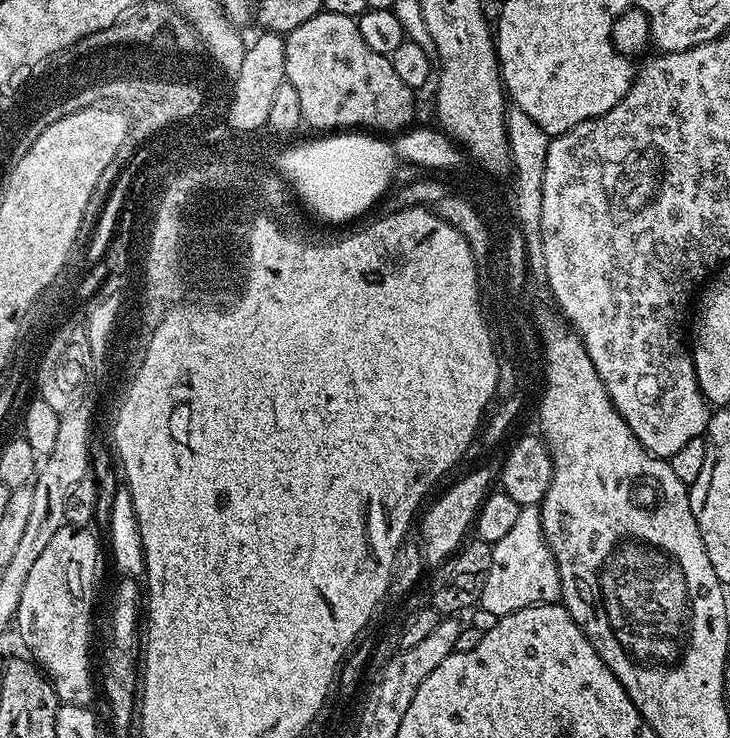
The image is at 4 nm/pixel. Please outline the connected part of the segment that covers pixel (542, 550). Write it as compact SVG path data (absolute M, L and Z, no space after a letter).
M523 505L518 519L505 536L492 545L490 570L482 586L479 607L490 610L497 618L509 616L539 604L554 604L560 600L560 575L556 560L544 537L540 510L537 505Z

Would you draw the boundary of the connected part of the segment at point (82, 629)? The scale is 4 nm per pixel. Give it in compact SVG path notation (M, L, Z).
M65 526L50 538L46 550L34 567L30 578L22 586L22 602L18 602L15 631L20 631L20 640L28 647L27 655L46 673L61 704L87 708L92 700L92 672L88 669L88 643L92 640L92 595L96 592L96 540L88 528Z

